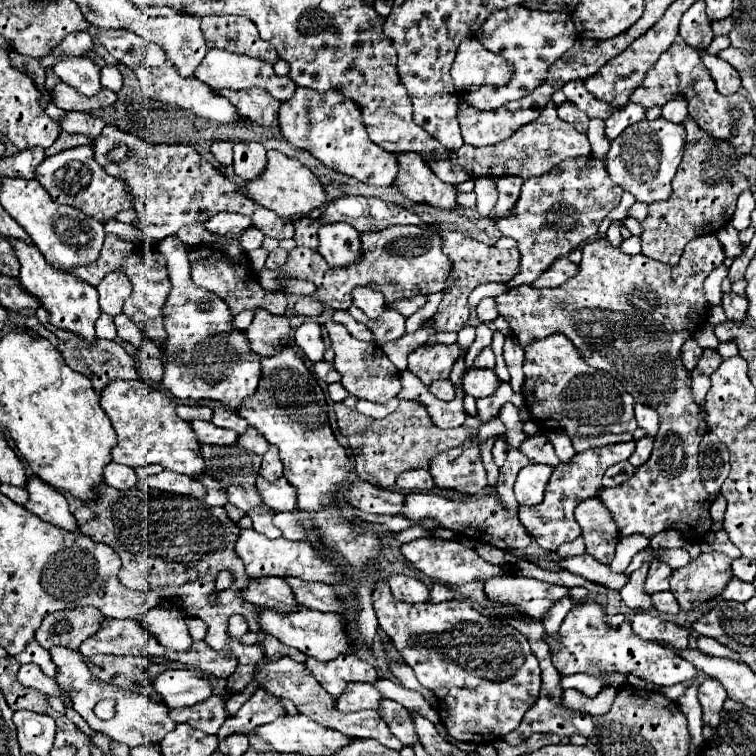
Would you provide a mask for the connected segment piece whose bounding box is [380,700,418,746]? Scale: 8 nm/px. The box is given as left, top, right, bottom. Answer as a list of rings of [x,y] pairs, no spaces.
[[[382,700],[380,704],[380,716],[384,718],[384,722],[390,726],[392,734],[404,744],[404,746],[414,746],[418,742],[418,736],[412,728],[412,718],[410,718],[410,710],[406,710],[404,706],[400,706],[394,700]]]

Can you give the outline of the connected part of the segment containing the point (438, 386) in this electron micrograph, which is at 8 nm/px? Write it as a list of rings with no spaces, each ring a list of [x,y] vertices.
[[[436,382],[430,386],[430,392],[438,400],[454,400],[456,398],[456,384],[452,382]]]

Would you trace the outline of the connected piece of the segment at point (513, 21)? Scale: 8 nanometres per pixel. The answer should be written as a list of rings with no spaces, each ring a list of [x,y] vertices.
[[[524,6],[516,8],[506,8],[504,12],[492,14],[484,26],[480,26],[480,32],[474,36],[486,50],[490,52],[500,52],[504,58],[512,60],[516,66],[516,74],[512,78],[512,84],[504,88],[492,88],[492,86],[468,86],[464,92],[458,94],[462,102],[472,106],[474,110],[496,110],[506,102],[520,100],[528,94],[532,94],[534,88],[544,84],[548,78],[548,68],[560,58],[574,42],[576,42],[576,32],[574,32],[574,22],[568,14],[562,12],[536,12],[528,10]]]

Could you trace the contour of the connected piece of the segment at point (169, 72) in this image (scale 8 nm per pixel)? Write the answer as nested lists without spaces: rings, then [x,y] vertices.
[[[164,62],[162,66],[156,66],[156,68],[150,68],[150,66],[136,66],[132,68],[134,74],[138,76],[138,82],[140,82],[140,88],[146,96],[154,98],[154,100],[160,100],[160,102],[168,102],[168,104],[176,104],[188,112],[194,112],[202,118],[208,118],[208,120],[214,120],[214,122],[224,122],[224,124],[230,124],[232,120],[240,120],[240,116],[236,114],[236,108],[234,104],[230,104],[228,98],[222,98],[222,96],[216,96],[212,92],[212,88],[208,88],[208,84],[196,80],[194,76],[190,78],[184,78],[176,72],[176,68],[172,68],[172,64]]]

